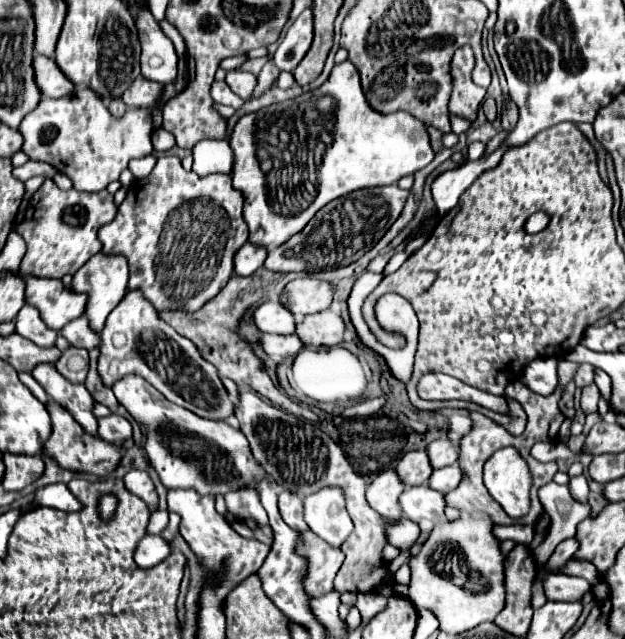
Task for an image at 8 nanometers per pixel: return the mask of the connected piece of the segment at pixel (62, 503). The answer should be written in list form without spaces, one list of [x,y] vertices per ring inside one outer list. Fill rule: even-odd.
[[[49,484],[45,488],[39,488],[35,492],[35,504],[57,508],[63,512],[77,512],[83,508],[81,502],[71,494],[67,484]]]

